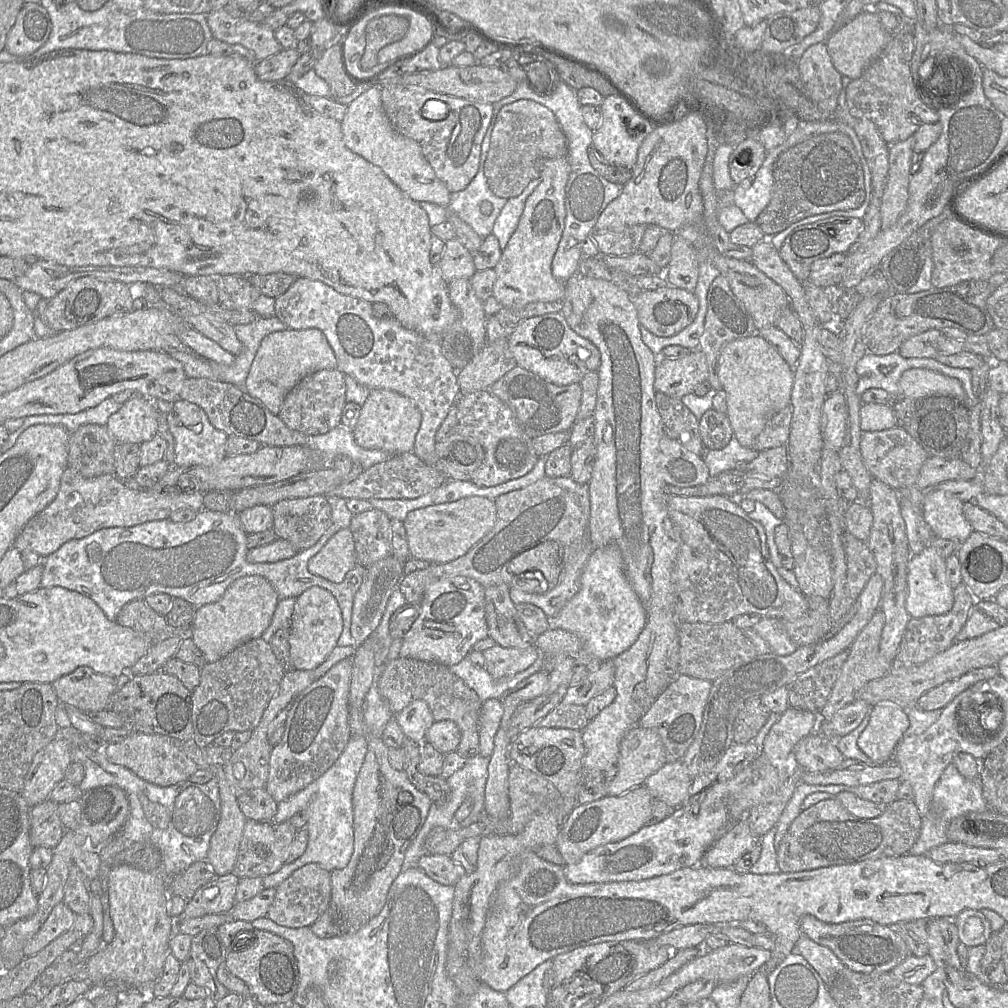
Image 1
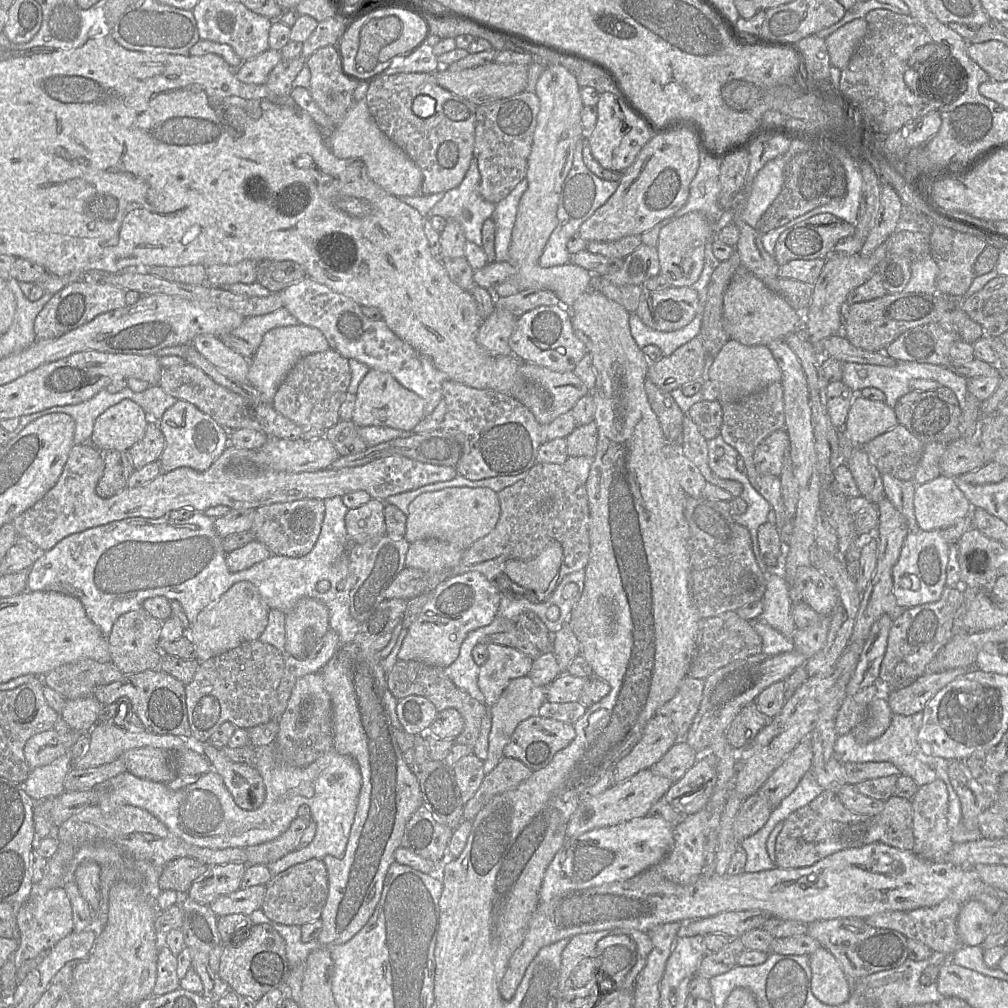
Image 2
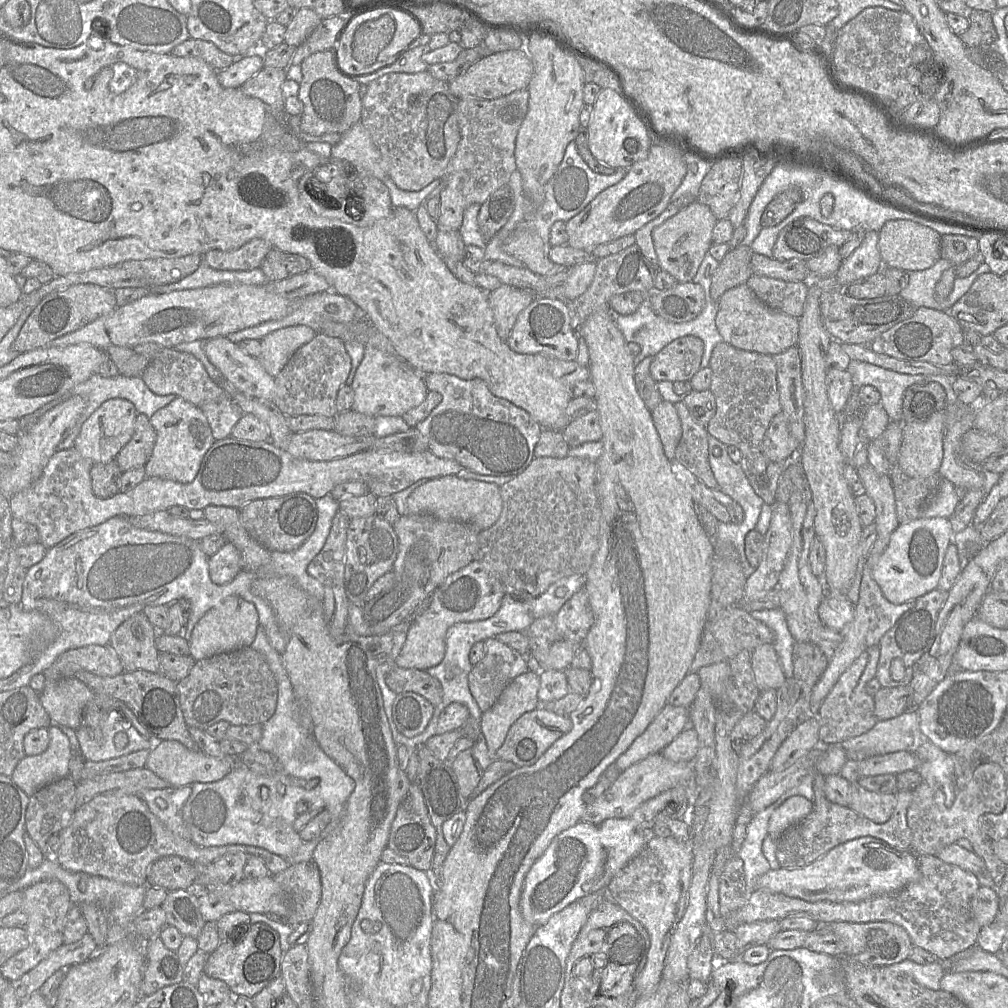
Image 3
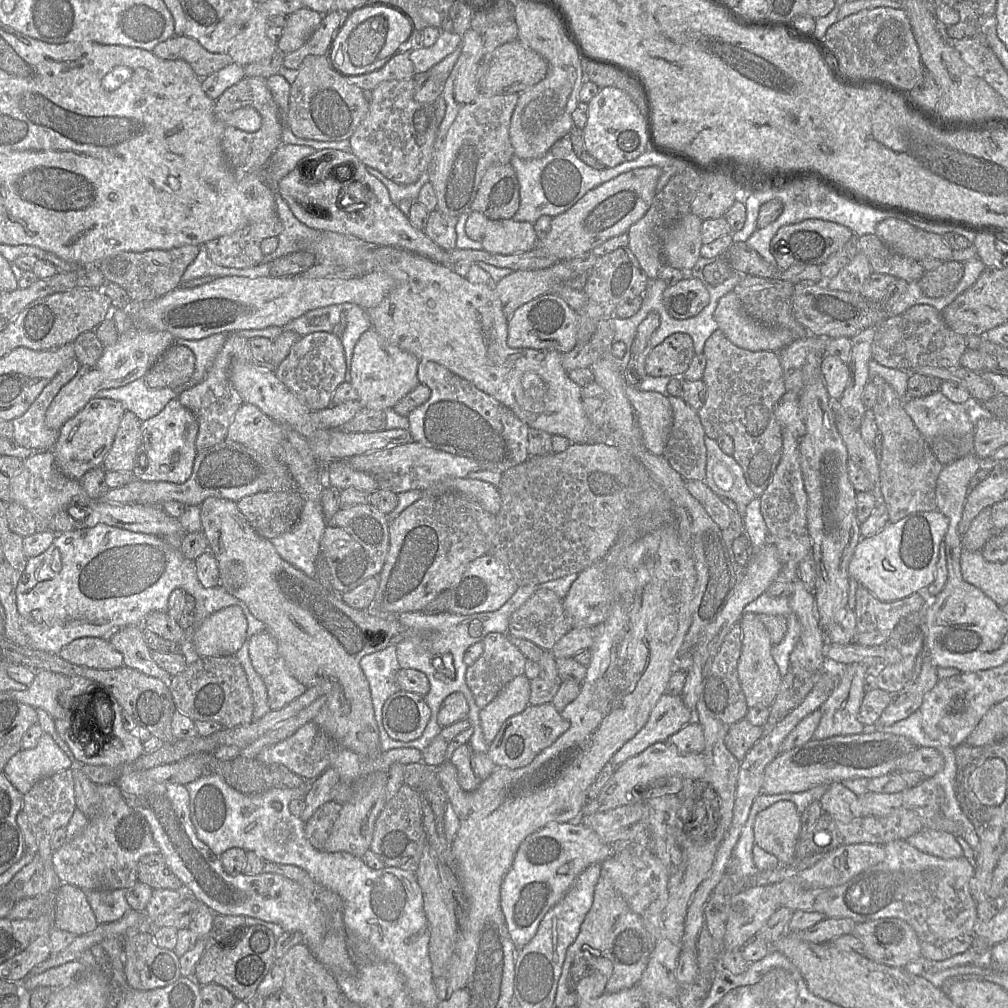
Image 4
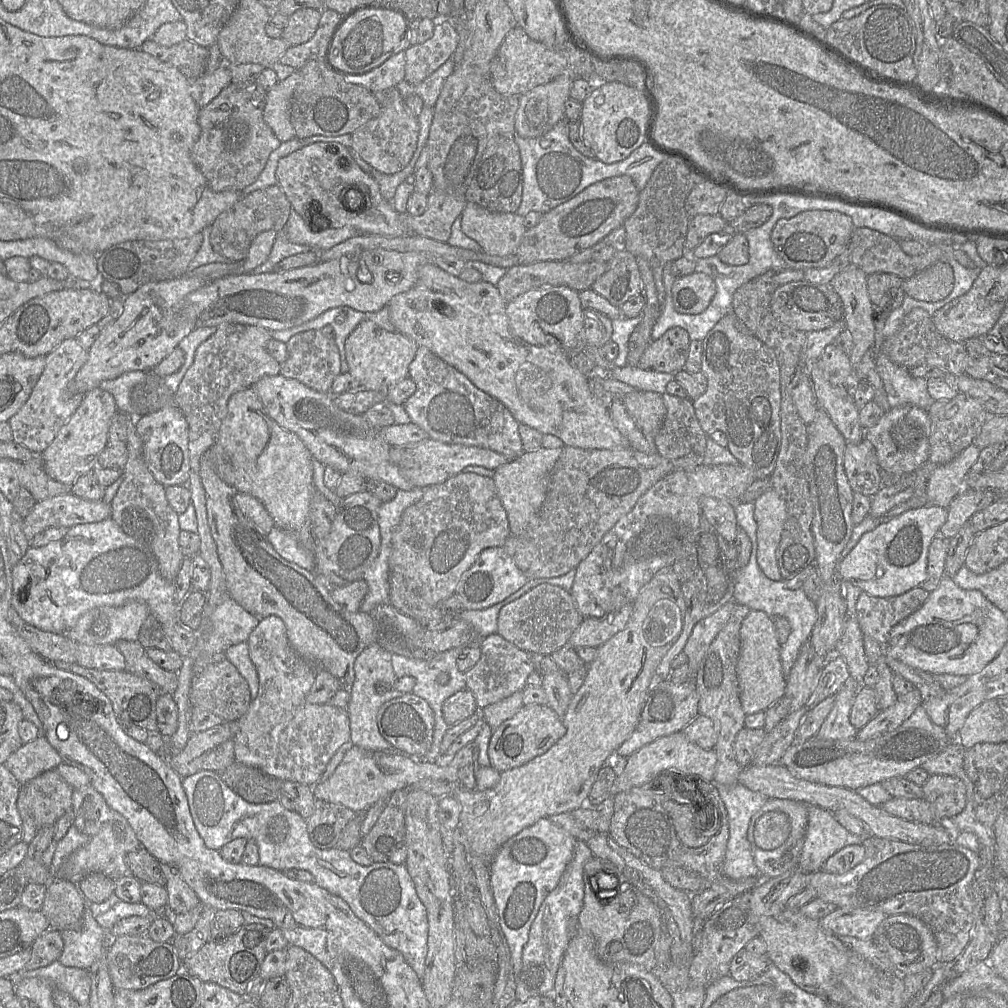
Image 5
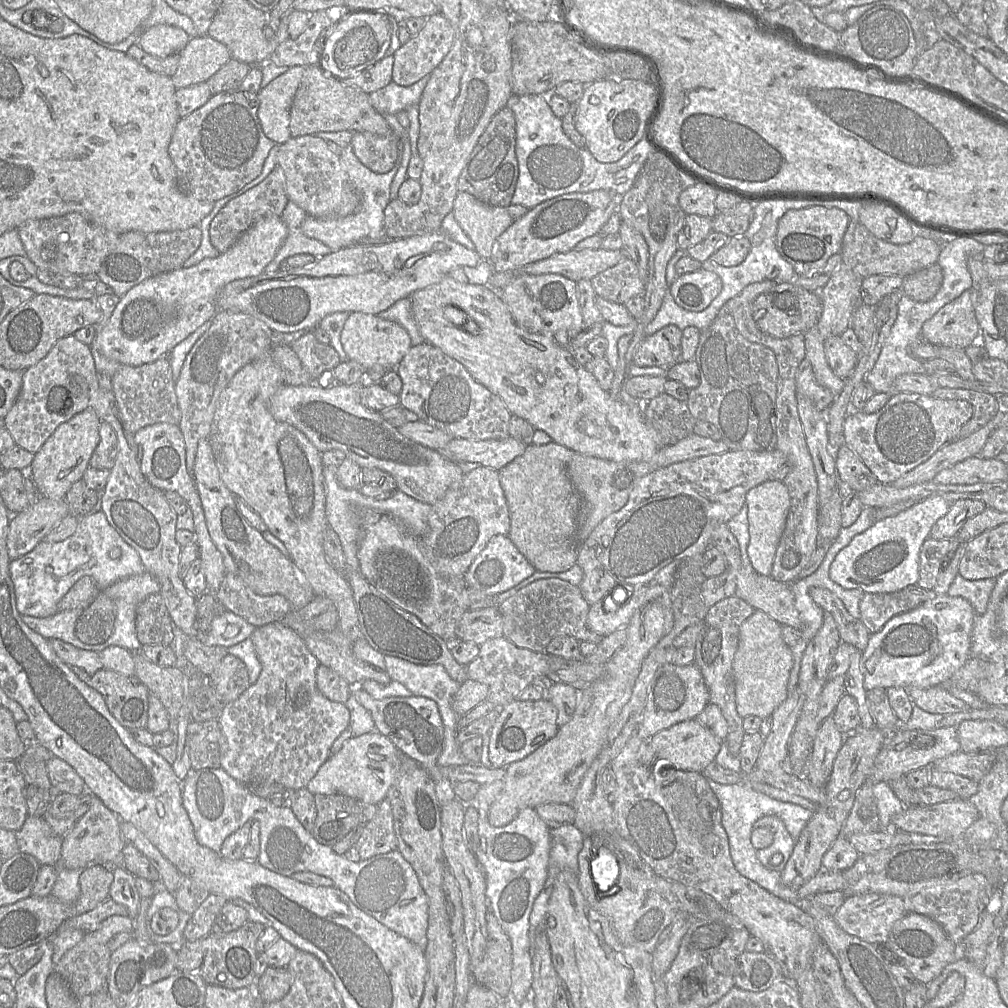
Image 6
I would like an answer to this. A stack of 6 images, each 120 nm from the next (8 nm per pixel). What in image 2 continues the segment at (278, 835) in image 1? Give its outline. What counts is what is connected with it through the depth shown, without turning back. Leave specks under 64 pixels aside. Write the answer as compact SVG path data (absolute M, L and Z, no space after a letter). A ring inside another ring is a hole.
M296 817L289 828L276 839L246 847L247 865L269 865L295 850L300 837L311 821L311 817Z

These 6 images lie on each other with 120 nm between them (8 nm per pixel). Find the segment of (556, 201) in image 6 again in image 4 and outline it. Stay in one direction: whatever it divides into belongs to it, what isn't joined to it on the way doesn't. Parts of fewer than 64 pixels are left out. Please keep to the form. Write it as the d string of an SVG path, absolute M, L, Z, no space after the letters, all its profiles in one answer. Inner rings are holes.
M656 166L637 168L589 190L572 207L552 218L549 232L542 240L538 240L536 247L546 250L560 261L566 261L591 252L612 237L627 233L630 226L642 218L649 209L656 194L656 185L661 172L662 170Z

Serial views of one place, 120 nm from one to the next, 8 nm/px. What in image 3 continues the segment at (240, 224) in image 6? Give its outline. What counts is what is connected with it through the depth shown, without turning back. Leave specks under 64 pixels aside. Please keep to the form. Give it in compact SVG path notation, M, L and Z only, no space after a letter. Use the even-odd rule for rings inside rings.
M254 238L235 250L209 250L202 258L216 270L249 271L260 267L271 249L272 246L268 241Z

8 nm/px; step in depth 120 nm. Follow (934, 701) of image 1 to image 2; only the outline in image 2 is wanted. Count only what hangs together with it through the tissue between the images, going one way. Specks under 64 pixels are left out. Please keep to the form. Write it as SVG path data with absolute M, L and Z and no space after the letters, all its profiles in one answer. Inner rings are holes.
M955 668L940 673L927 673L909 685L884 692L894 715L922 712L926 704L946 685L970 668Z

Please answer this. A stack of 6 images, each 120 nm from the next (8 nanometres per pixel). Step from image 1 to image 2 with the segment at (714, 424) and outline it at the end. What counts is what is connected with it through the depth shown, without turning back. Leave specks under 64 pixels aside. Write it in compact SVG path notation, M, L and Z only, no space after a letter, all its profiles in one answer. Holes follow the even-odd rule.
M701 400L690 407L688 414L707 440L720 435L723 423L723 410L718 400Z

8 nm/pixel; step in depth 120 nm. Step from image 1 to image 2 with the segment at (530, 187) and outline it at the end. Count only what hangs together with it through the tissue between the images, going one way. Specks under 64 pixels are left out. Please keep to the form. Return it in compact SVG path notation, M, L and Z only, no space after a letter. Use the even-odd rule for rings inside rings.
M527 179L519 182L515 188L496 204L492 219L495 222L495 261L508 261L508 251L512 230L516 221L521 196L528 187Z

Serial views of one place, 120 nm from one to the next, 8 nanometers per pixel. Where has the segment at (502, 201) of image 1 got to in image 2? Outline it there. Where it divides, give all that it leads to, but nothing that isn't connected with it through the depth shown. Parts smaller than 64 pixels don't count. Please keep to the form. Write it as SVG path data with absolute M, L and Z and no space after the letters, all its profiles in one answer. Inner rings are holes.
M473 158L463 181L445 192L443 198L429 211L428 218L437 215L458 222L466 240L481 247L483 223L492 217L496 204L482 198L479 193L480 180L477 160ZM464 211L471 213L469 220L464 218Z

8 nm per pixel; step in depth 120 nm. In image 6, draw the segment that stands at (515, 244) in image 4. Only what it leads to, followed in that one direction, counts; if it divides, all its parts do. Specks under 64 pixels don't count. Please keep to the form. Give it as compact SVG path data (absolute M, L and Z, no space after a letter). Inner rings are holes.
M458 192L452 211L460 227L474 243L475 251L488 261L495 240L514 222L506 208L485 204L466 192Z

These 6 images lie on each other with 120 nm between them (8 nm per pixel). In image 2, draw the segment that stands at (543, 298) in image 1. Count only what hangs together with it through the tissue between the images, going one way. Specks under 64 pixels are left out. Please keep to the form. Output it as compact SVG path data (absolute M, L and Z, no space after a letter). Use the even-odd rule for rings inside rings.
M561 65L546 67L537 80L535 94L539 98L540 109L533 134L531 153L528 158L526 173L528 187L519 201L508 251L509 259L507 262L516 268L516 274L493 287L492 293L495 297L507 297L528 289L550 290L556 294L563 307L570 309L576 299L590 288L592 273L581 266L571 262L550 268L543 268L539 265L539 258L551 233L558 224L558 202L563 184L572 166L575 146L584 137L584 129L581 122L581 112L584 105L580 89L575 77Z

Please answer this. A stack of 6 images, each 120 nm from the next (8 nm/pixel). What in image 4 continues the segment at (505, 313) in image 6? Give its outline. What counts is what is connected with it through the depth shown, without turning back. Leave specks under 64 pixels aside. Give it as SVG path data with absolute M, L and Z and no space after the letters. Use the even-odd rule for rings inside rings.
M331 231L322 232L320 239L307 252L315 256L316 263L345 267L356 277L381 271L395 280L394 289L377 306L366 310L372 328L389 343L418 359L434 361L471 382L477 389L509 408L530 428L563 436L572 444L594 444L596 441L599 428L587 418L581 397L582 388L569 378L568 372L563 368L562 354L556 350L508 346L508 319L492 283L473 284L455 273L452 267L427 257Z

